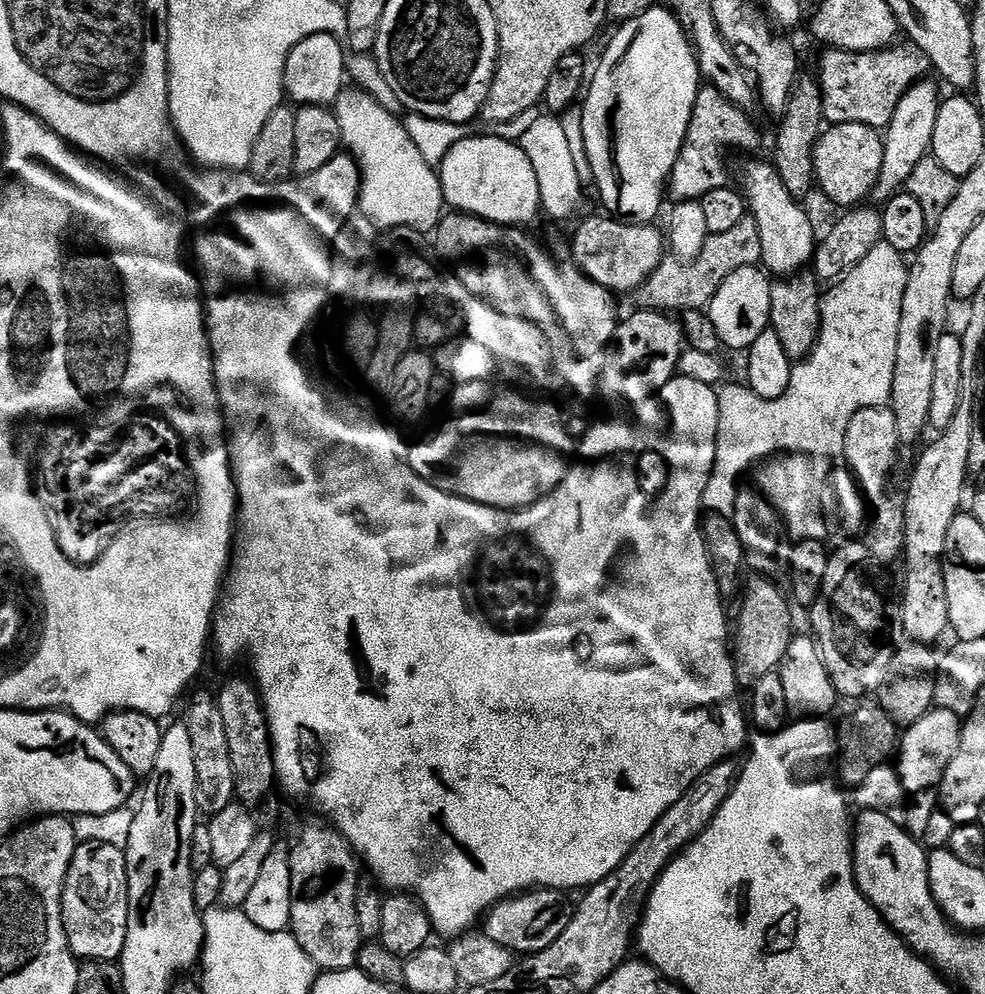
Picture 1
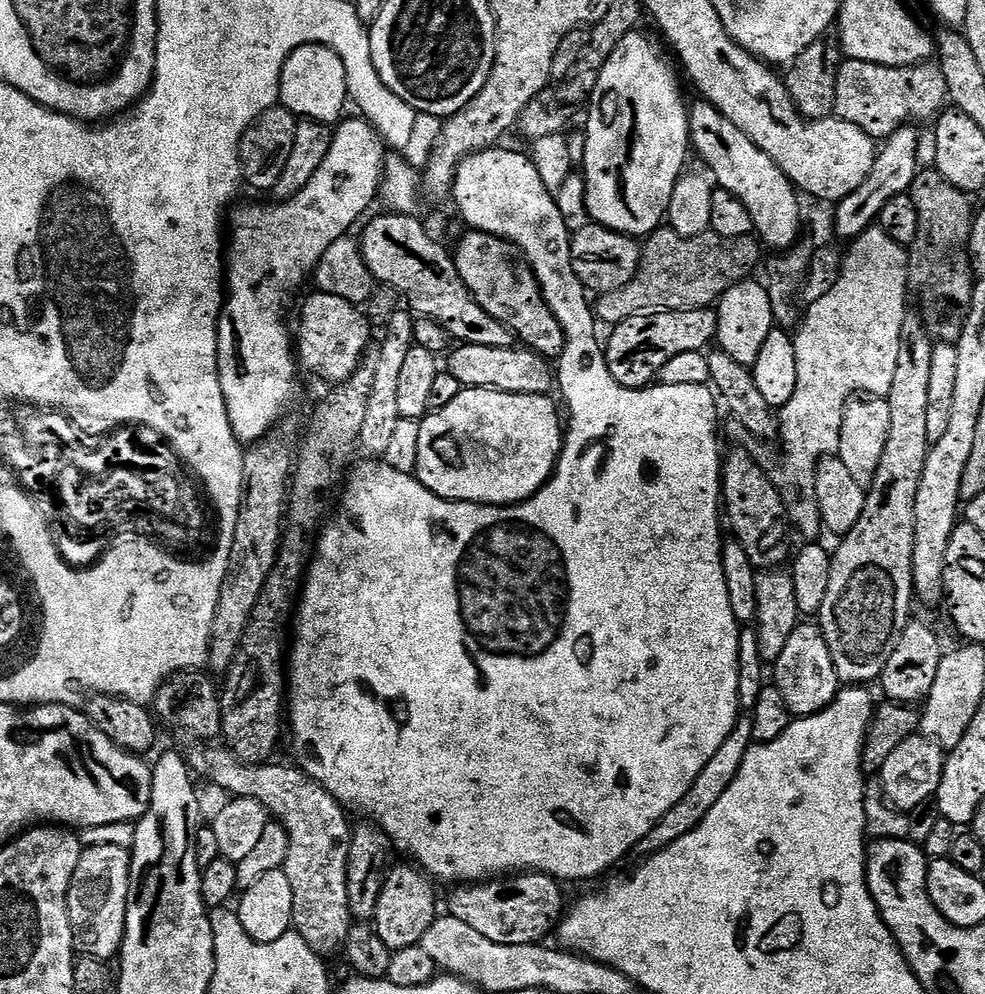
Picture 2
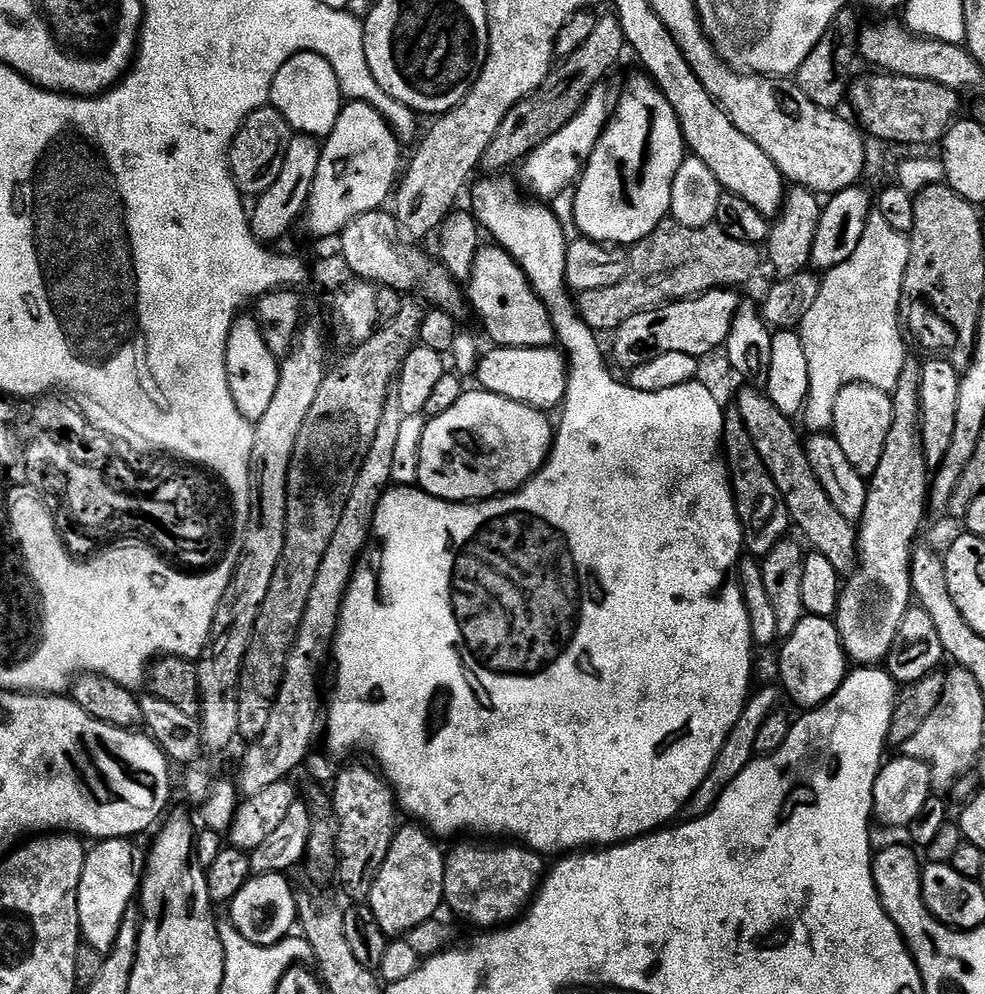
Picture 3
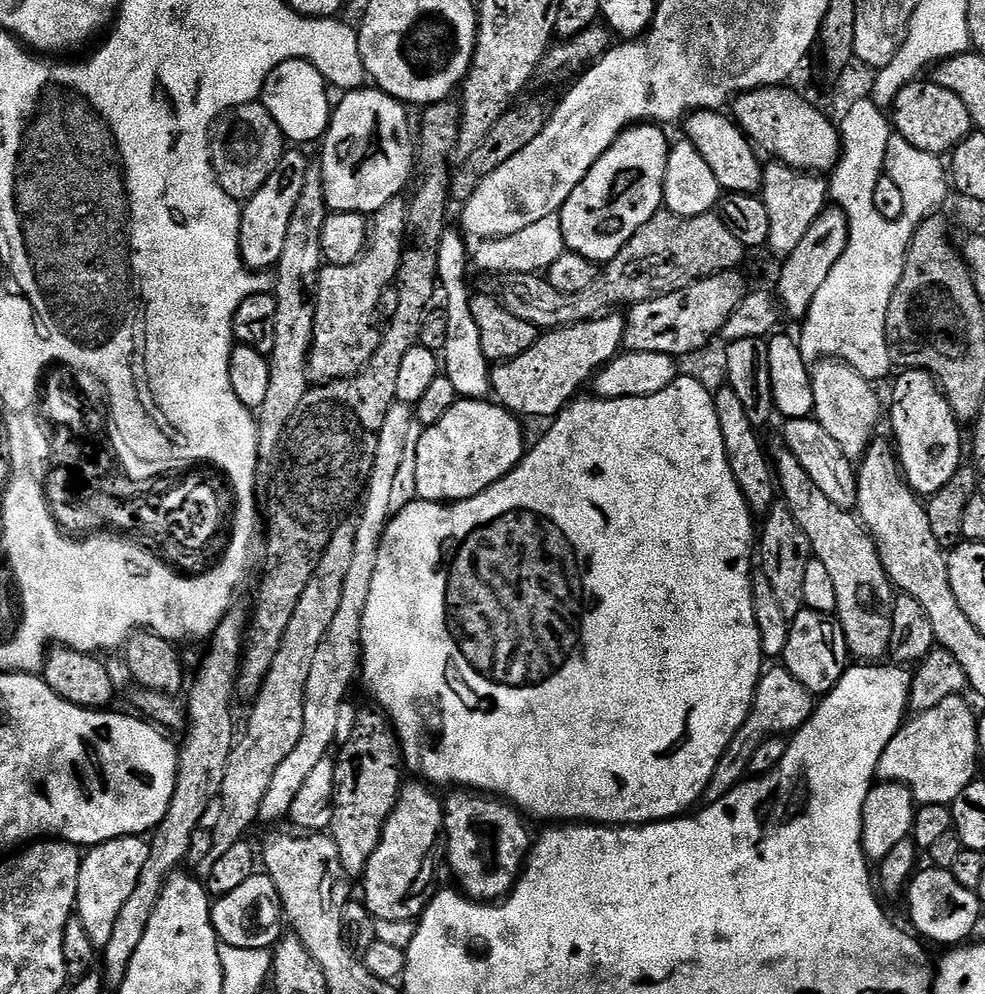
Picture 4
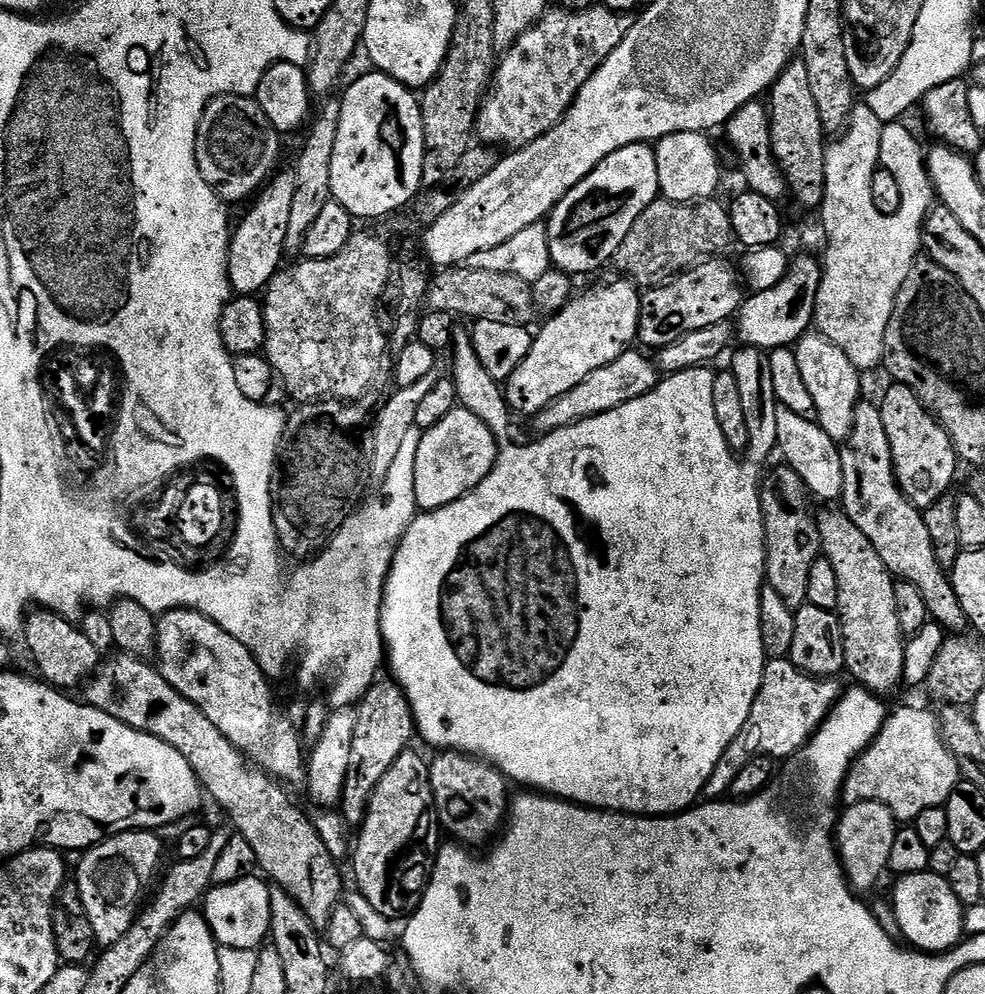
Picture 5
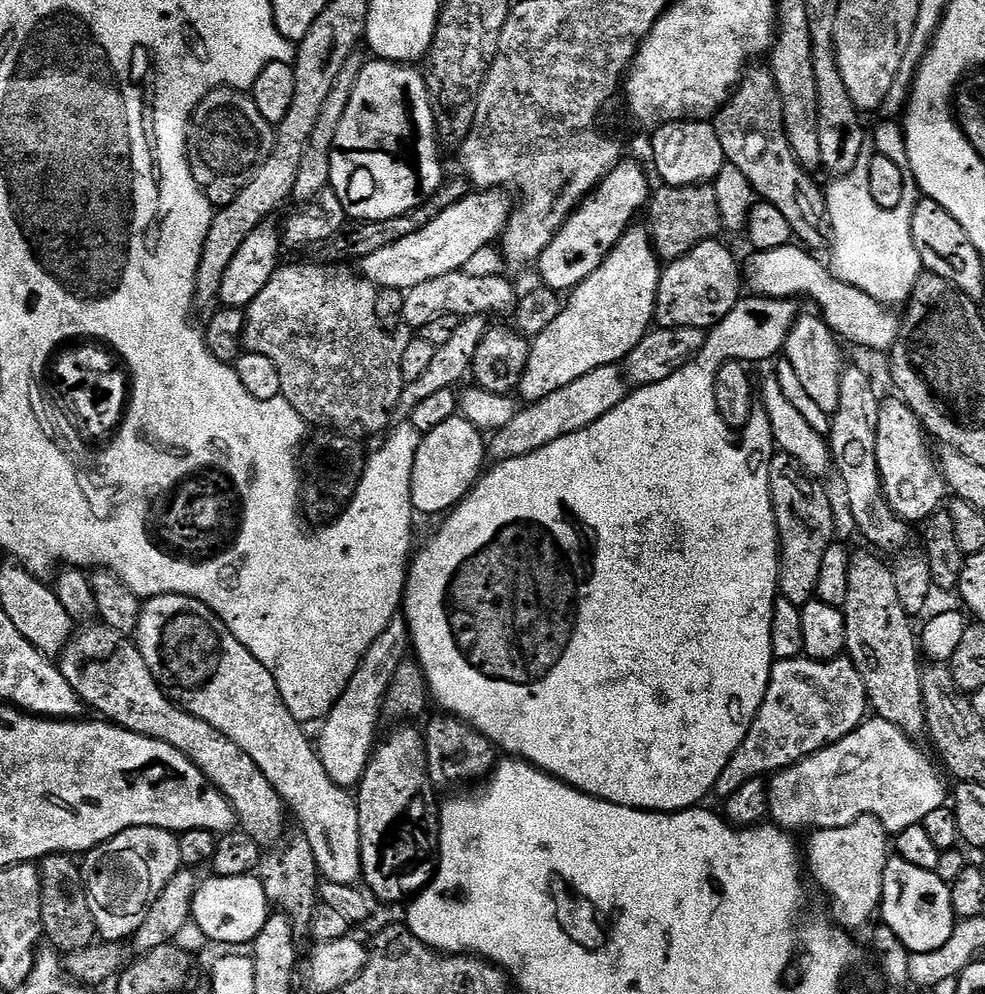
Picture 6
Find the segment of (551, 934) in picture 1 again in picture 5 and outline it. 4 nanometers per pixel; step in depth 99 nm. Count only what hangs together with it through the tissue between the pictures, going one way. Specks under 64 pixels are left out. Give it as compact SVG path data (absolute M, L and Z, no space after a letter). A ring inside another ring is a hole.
M440 750L433 756L436 757L431 757L428 769L441 829L447 835L449 832L453 841L464 846L491 841L505 827L510 815L508 777L487 760L469 756L467 752Z

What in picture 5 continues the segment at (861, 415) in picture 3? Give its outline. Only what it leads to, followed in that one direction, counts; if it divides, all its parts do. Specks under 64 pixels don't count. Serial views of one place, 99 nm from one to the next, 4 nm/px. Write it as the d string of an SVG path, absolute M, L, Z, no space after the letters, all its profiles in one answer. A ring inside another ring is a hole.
M812 330L800 337L794 345L798 358L798 370L802 370L802 379L806 382L806 390L810 390L810 398L814 398L817 424L830 438L842 442L854 426L854 414L857 404L861 403L861 373L846 358L846 354L834 342L830 342L819 332Z

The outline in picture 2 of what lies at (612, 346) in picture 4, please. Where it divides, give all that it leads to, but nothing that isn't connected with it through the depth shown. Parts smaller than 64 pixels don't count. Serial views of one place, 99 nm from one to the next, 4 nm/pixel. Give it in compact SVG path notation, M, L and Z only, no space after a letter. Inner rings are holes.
M460 344L447 353L446 359L446 370L454 374L454 378L458 378L460 385L466 388L493 388L510 394L539 396L551 393L554 388L553 365L539 352L534 352L527 346L499 348Z

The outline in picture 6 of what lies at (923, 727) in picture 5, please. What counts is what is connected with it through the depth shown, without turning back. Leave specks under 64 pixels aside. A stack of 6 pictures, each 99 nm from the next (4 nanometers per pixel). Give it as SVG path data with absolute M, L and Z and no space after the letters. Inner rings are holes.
M865 719L846 738L771 777L768 784L771 823L792 834L799 828L850 826L850 822L863 816L879 820L889 834L923 824L930 810L945 807L946 788L944 792L945 777L936 773L937 765L932 765L916 744L915 739L890 722Z

